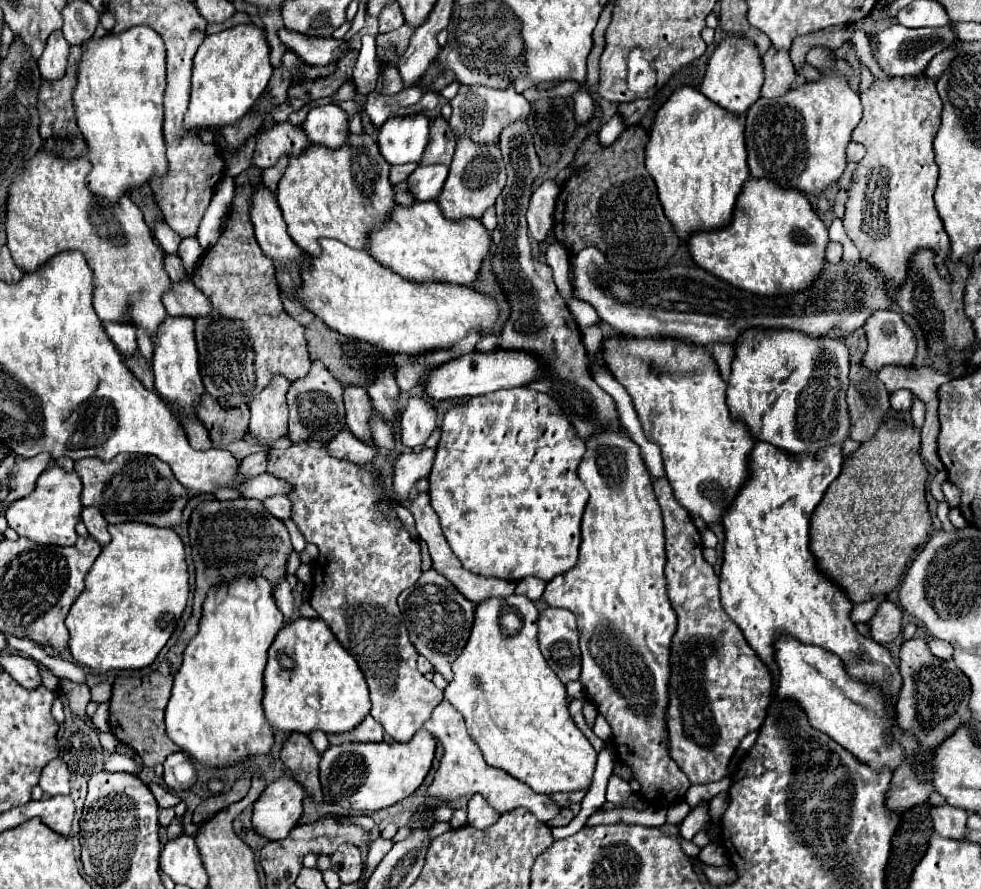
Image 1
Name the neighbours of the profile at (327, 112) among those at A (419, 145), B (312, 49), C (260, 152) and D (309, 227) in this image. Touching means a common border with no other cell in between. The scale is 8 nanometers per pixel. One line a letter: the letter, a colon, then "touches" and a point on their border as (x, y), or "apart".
A: apart
B: apart
C: touches (305, 133)
D: touches (329, 147)

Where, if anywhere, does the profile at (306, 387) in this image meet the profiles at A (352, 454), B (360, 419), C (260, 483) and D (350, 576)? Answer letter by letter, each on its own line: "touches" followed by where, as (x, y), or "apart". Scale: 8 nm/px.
A: touches (336, 434)
B: touches (344, 406)
C: apart
D: touches (301, 439)

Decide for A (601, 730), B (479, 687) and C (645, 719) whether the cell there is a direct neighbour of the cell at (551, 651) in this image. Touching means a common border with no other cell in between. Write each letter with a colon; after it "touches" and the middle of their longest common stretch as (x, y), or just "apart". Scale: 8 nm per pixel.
A: apart
B: touches (543, 655)
C: touches (578, 633)

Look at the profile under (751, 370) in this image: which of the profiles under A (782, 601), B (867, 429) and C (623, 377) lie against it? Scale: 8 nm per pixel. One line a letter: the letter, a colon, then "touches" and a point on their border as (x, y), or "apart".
A: touches (794, 454)
B: touches (846, 402)
C: touches (736, 418)

